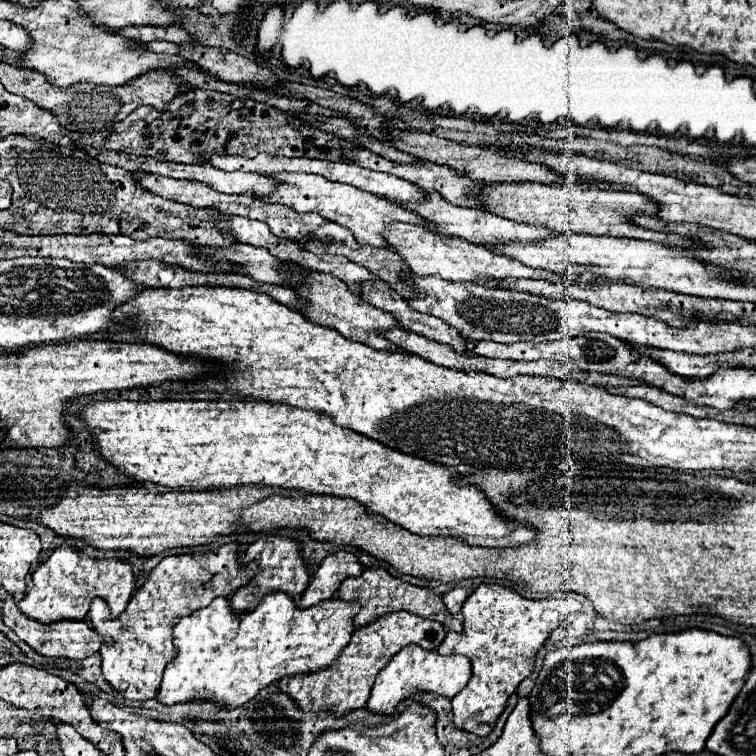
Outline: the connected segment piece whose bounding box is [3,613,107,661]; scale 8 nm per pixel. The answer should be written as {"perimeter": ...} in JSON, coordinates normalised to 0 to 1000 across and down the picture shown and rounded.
{"perimeter":[[[22,811],[17,816],[4,816],[4,824],[20,835],[20,840],[33,848],[41,858],[46,858],[52,866],[62,869],[86,869],[86,872],[112,872],[126,866],[134,853],[142,851],[139,843],[131,843],[112,821],[81,821],[75,827],[54,827],[44,819],[36,819],[30,811]]]}

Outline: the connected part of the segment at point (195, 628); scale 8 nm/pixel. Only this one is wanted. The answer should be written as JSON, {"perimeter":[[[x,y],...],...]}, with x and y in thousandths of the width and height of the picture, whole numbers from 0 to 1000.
{"perimeter":[[[356,784],[337,808],[311,813],[306,808],[303,792],[290,790],[279,795],[276,803],[269,803],[253,811],[250,816],[242,816],[229,829],[229,853],[234,856],[237,864],[231,874],[224,877],[224,882],[218,885],[208,925],[221,935],[250,927],[279,927],[298,938],[319,935],[329,930],[345,911],[351,911],[364,901],[372,901],[374,896],[409,893],[438,882],[467,840],[470,813],[472,798],[464,795],[456,798],[440,790],[411,806],[393,806],[390,795],[377,784]]]}

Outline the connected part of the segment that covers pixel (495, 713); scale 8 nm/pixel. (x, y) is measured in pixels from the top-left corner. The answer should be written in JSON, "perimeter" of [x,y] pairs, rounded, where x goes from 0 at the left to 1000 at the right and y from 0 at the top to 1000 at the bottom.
{"perimeter":[[[639,771],[618,790],[610,806],[612,837],[607,840],[594,835],[589,848],[578,858],[583,866],[615,866],[626,880],[623,901],[597,925],[602,959],[607,964],[628,970],[634,975],[642,975],[652,967],[684,906],[702,893],[710,861],[721,851],[721,845],[742,827],[742,811],[742,792],[702,795],[665,774]]]}

